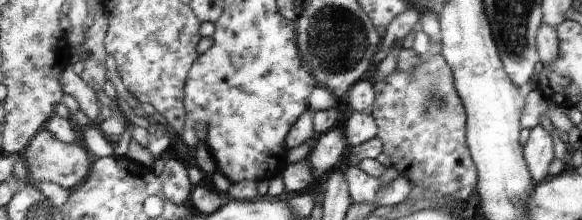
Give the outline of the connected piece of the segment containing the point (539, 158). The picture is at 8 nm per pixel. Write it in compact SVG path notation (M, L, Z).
M540 124L531 129L527 144L522 147L523 157L526 159L526 165L534 184L543 183L549 175L549 165L555 157L551 141L553 139Z

